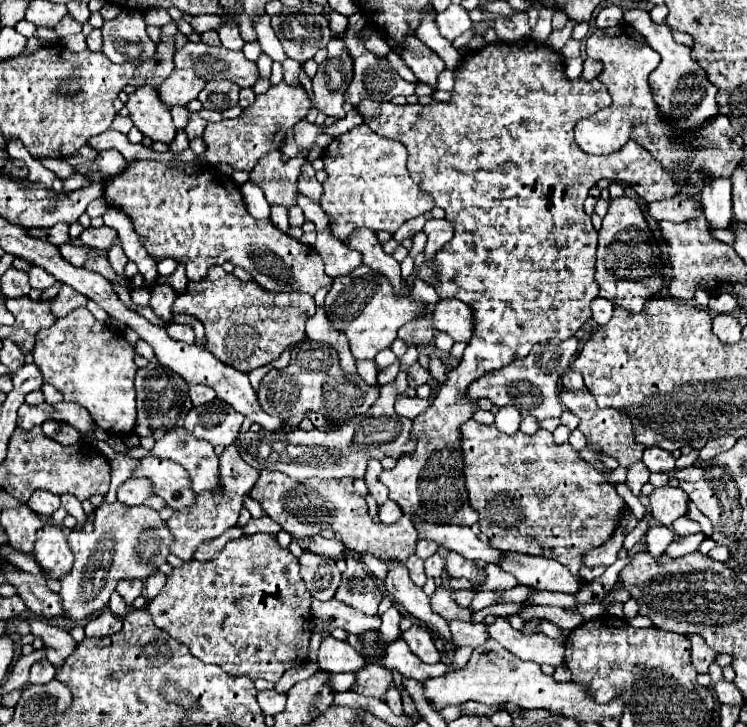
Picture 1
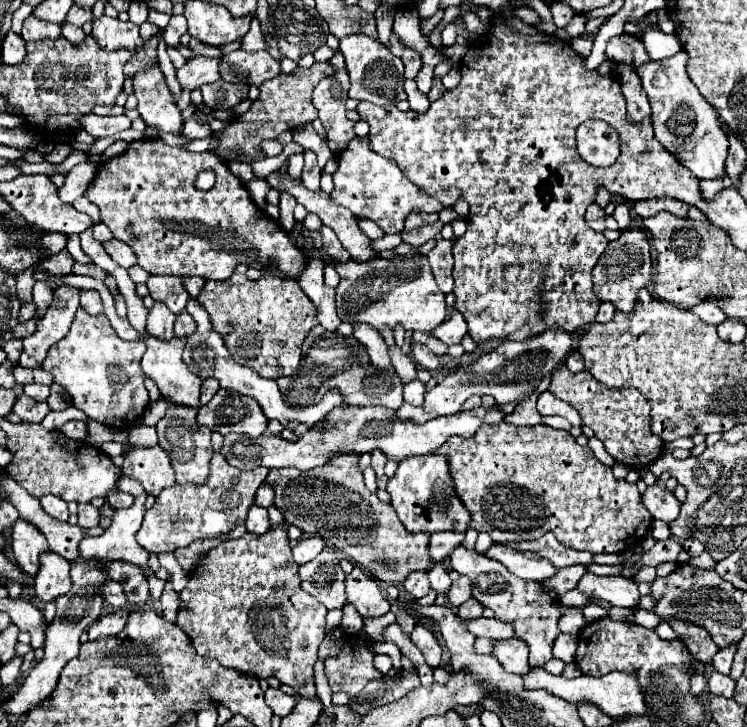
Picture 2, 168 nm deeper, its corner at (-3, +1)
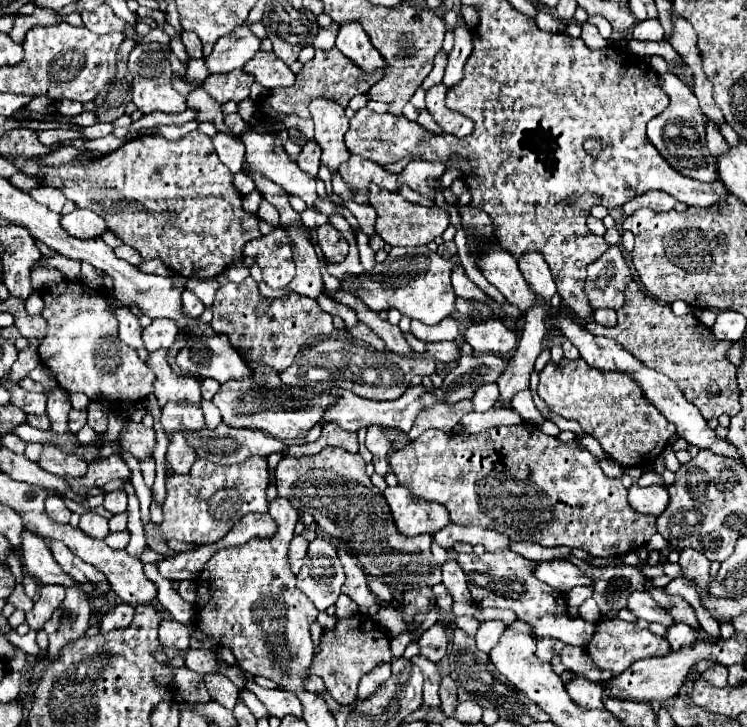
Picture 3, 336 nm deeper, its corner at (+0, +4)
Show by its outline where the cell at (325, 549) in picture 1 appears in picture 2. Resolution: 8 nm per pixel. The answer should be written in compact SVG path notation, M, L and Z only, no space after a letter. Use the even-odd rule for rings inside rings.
M314 536L314 538L304 538L300 540L294 548L292 548L292 554L294 554L294 560L298 566L306 564L308 560L314 560L324 548L324 540L320 536Z

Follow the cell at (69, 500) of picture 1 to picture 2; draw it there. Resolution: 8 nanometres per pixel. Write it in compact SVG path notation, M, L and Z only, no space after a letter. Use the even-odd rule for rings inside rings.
M80 504L78 506L78 526L80 528L94 528L100 522L100 510L92 504Z

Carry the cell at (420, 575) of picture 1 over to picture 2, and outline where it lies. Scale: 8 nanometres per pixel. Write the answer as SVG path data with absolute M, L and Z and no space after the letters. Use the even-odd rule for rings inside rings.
M412 572L412 576L408 576L408 580L404 582L404 590L408 592L408 596L412 600L420 600L430 592L430 582L428 582L428 574L426 572Z

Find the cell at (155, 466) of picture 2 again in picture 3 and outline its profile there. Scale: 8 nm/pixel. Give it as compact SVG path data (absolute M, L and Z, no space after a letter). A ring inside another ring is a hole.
M129 423L129 425L125 425L121 429L119 441L121 441L121 449L131 453L139 463L151 459L153 449L157 445L155 431L147 429L143 423Z

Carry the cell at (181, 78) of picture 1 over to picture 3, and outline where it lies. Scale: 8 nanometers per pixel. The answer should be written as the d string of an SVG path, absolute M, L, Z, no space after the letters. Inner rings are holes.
M241 25L215 43L211 55L205 57L205 67L209 73L229 73L233 69L241 69L241 65L259 51L259 43L261 41L251 33L251 29Z

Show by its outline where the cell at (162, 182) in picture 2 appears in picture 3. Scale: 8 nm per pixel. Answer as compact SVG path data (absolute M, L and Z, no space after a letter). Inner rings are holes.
M191 131L179 141L167 141L159 135L143 135L125 141L117 151L97 157L85 165L65 163L61 167L43 167L31 159L15 161L15 165L31 177L39 177L43 185L59 187L77 207L91 209L105 219L109 229L127 245L137 249L141 257L161 259L169 269L187 279L211 279L221 275L229 263L243 259L243 247L251 239L263 237L259 219L241 205L243 197L233 185L233 173L219 161L207 135Z

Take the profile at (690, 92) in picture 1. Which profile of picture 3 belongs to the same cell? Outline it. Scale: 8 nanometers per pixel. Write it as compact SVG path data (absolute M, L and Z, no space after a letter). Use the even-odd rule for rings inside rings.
M673 71L661 73L659 81L661 81L661 89L669 97L669 105L665 111L661 111L657 117L649 121L647 125L649 141L657 147L657 151L667 159L667 163L675 171L697 181L715 181L717 179L715 161L707 151L707 139L705 139L707 117L701 113L701 107L697 105L697 97Z

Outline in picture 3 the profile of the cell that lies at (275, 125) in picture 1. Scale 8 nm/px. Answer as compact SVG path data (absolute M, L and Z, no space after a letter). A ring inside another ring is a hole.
M331 49L331 51L317 51L315 57L303 65L301 73L297 73L295 85L291 87L277 87L271 89L267 97L263 97L263 101L259 101L257 111L263 119L267 121L275 121L283 115L297 115L301 119L309 119L309 103L311 99L323 95L323 97L331 97L333 101L341 103L343 107L347 107L349 99L357 93L367 93L371 89L371 85L375 85L381 79L381 73L375 75L365 75L359 67L355 67L341 51Z

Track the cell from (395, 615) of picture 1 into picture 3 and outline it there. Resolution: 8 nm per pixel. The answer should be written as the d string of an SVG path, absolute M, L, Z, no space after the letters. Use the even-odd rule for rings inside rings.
M389 663L377 665L377 669L369 671L369 673L361 679L361 683L359 683L359 693L357 693L357 695L359 695L361 699L369 697L383 681L387 681L389 675L391 675L391 665L389 665Z

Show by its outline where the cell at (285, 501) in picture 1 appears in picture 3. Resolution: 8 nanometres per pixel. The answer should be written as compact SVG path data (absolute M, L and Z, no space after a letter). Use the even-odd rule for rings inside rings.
M325 447L315 455L285 457L277 465L275 485L277 495L293 501L297 511L311 511L325 537L335 541L337 549L351 551L367 575L379 577L397 591L441 583L441 569L431 555L433 537L427 533L417 537L397 533L389 505L367 477L365 461L359 453Z

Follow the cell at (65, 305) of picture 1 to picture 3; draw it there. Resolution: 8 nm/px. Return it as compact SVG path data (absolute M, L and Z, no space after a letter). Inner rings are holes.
M27 345L25 349L21 349L18 353L17 360L11 369L11 377L13 381L21 381L23 377L27 377L27 373L31 369L35 369L41 363L41 359L37 357L37 347L35 345Z

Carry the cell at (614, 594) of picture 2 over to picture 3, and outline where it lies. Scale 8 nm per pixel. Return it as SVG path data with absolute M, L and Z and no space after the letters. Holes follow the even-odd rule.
M637 591L637 593L631 593L629 595L629 605L627 609L639 617L639 619L645 619L645 621L657 621L665 627L673 625L673 619L665 613L665 609L659 607L657 601L653 601L653 597L647 593L647 591Z

